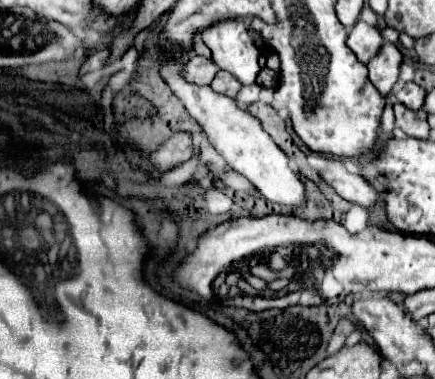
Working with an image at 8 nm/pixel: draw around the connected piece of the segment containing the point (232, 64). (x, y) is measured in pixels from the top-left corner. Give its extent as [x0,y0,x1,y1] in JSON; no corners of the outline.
[204,21,260,85]

